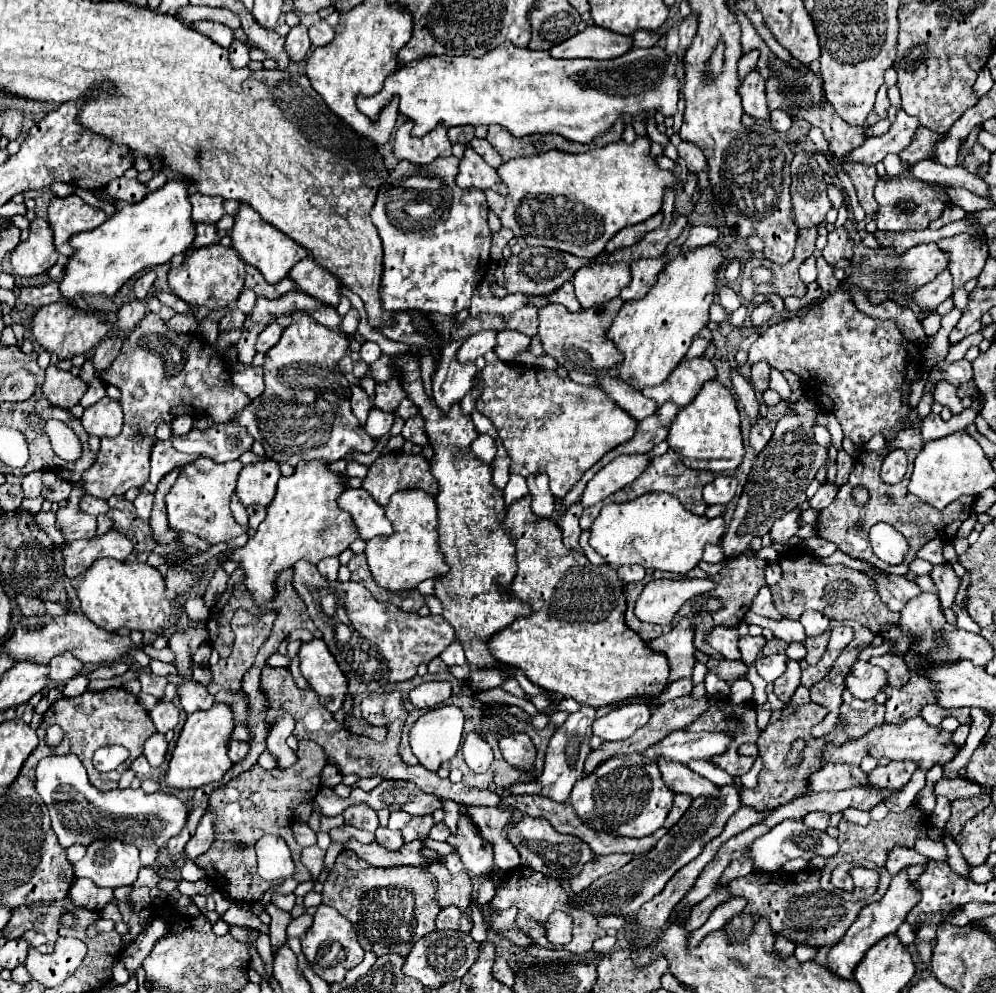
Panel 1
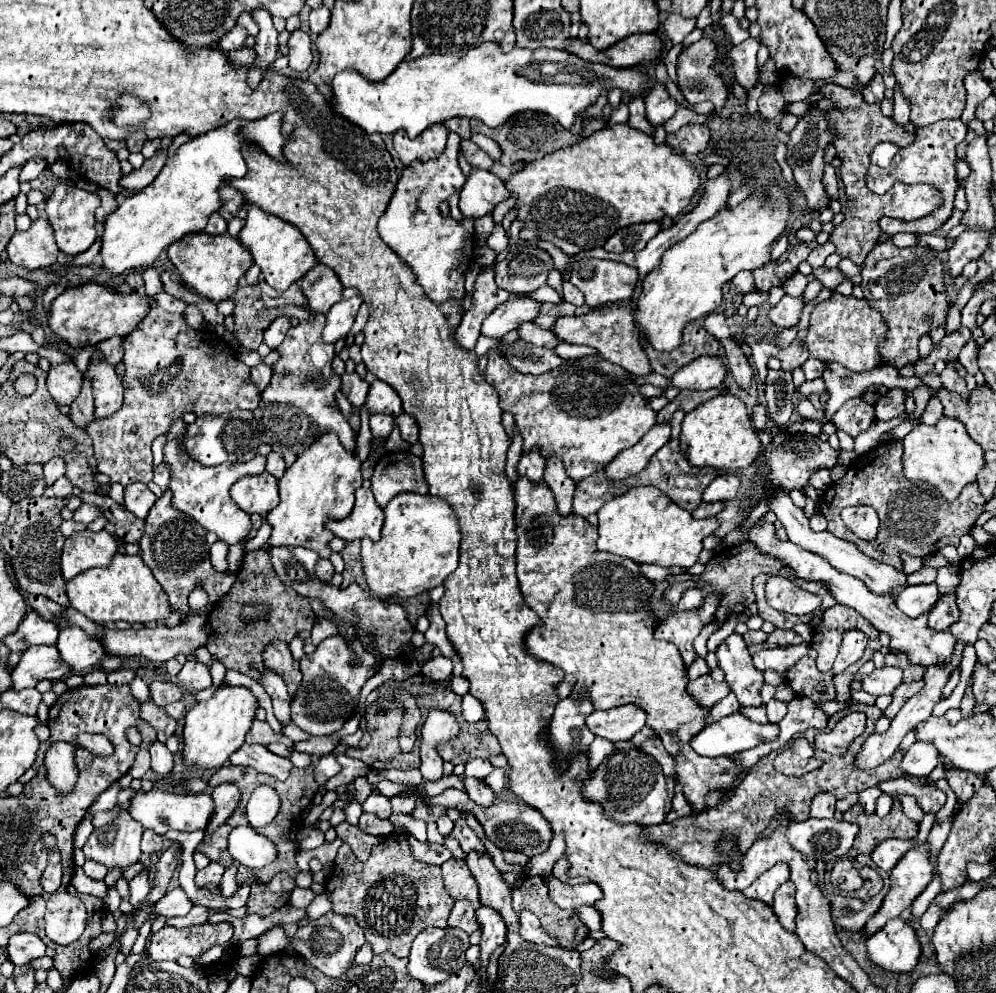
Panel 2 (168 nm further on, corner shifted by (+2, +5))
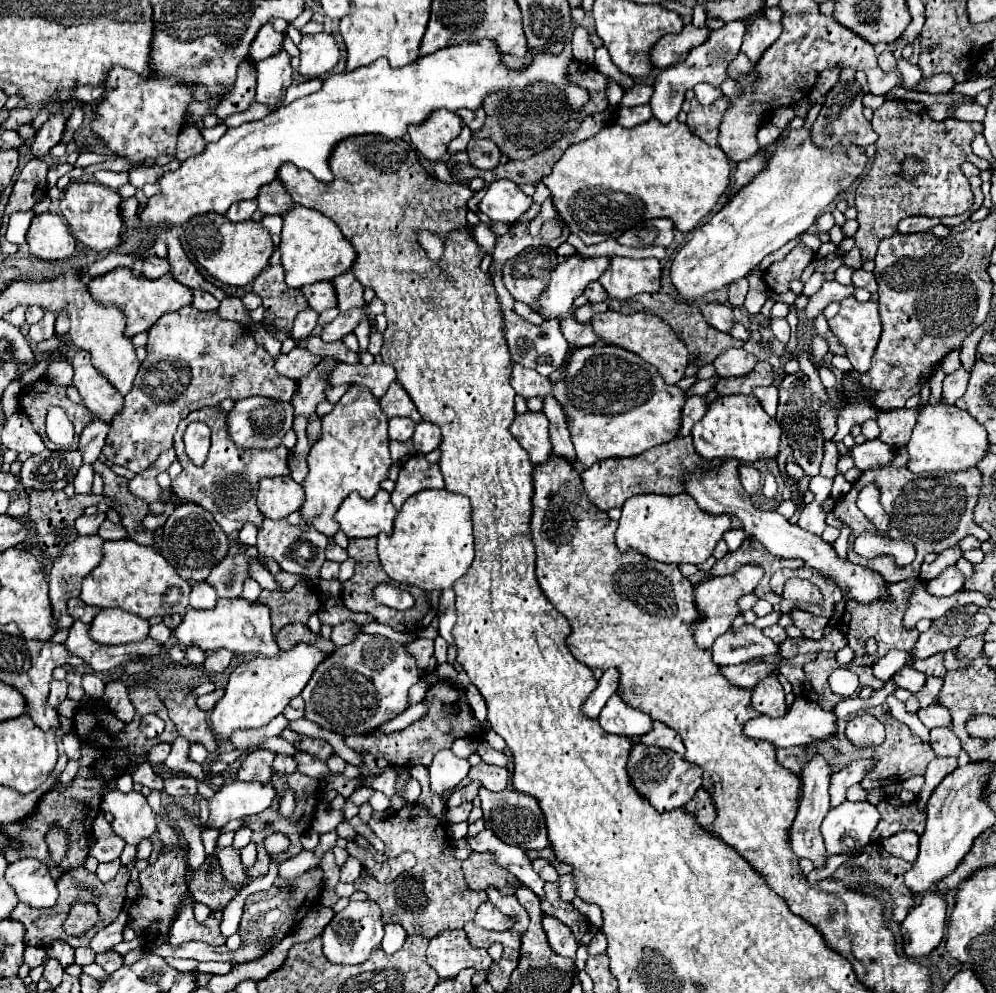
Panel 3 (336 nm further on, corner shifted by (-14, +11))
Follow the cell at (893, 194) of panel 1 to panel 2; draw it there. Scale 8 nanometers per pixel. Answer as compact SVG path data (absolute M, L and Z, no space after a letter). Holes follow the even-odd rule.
M944 119L944 121L932 123L928 127L918 127L916 129L916 141L912 145L908 145L908 149L900 149L886 169L882 169L878 165L870 165L870 169L866 173L866 185L876 194L885 194L896 181L902 181L902 183L928 183L928 185L934 185L944 195L944 205L938 211L934 211L932 215L922 217L918 221L900 221L900 219L884 217L880 221L880 227L888 237L892 237L896 233L916 233L916 235L932 233L948 221L948 217L954 211L954 195L956 195L956 189L958 189L956 145L960 141L964 141L966 131L968 131L968 127L960 119L958 121L946 121Z

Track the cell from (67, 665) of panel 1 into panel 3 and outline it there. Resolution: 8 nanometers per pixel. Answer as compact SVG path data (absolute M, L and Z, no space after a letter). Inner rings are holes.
M100 609L96 619L90 623L88 635L98 645L126 645L138 643L148 637L148 621L140 619L122 609Z

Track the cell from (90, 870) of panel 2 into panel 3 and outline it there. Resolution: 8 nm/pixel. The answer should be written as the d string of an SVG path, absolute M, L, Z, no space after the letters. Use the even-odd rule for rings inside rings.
M100 813L94 819L92 829L96 835L96 843L90 847L90 855L96 857L100 863L110 863L110 861L118 859L126 843L118 835L112 835L110 823L104 819L104 813Z

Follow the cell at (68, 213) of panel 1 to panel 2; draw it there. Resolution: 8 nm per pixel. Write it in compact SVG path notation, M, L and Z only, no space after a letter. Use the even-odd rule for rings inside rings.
M58 183L52 191L52 195L46 201L46 213L48 221L54 229L56 245L66 255L78 255L84 253L94 241L96 241L96 219L94 211L100 205L100 197L96 193L84 191L76 187L74 183Z

